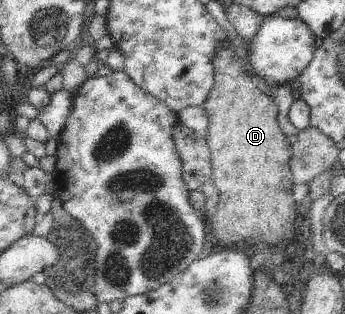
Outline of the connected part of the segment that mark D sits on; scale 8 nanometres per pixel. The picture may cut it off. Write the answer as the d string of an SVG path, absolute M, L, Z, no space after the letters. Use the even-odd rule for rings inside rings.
M226 45L226 47L223 47L223 49L218 53L217 57L213 61L213 67L215 72L215 82L212 89L208 92L206 101L202 106L209 117L209 127L206 134L206 140L211 153L211 178L215 183L216 189L219 191L219 202L217 203L214 213L212 213L211 217L207 220L210 224L210 230L216 238L217 246L215 247L217 249L238 250L244 252L250 259L252 259L252 257L254 257L257 253L260 253L263 248L277 246L282 248L282 246L279 245L279 242L286 241L288 243L290 239L294 239L294 221L296 221L299 207L296 205L294 197L292 196L292 185L294 183L293 173L289 166L291 158L291 144L293 140L289 139L279 126L277 120L279 112L277 101L274 101L274 98L268 97L268 95L265 95L261 89L258 89L255 79L247 74L246 69L240 67L239 64L236 63L236 57L232 51L231 45Z

